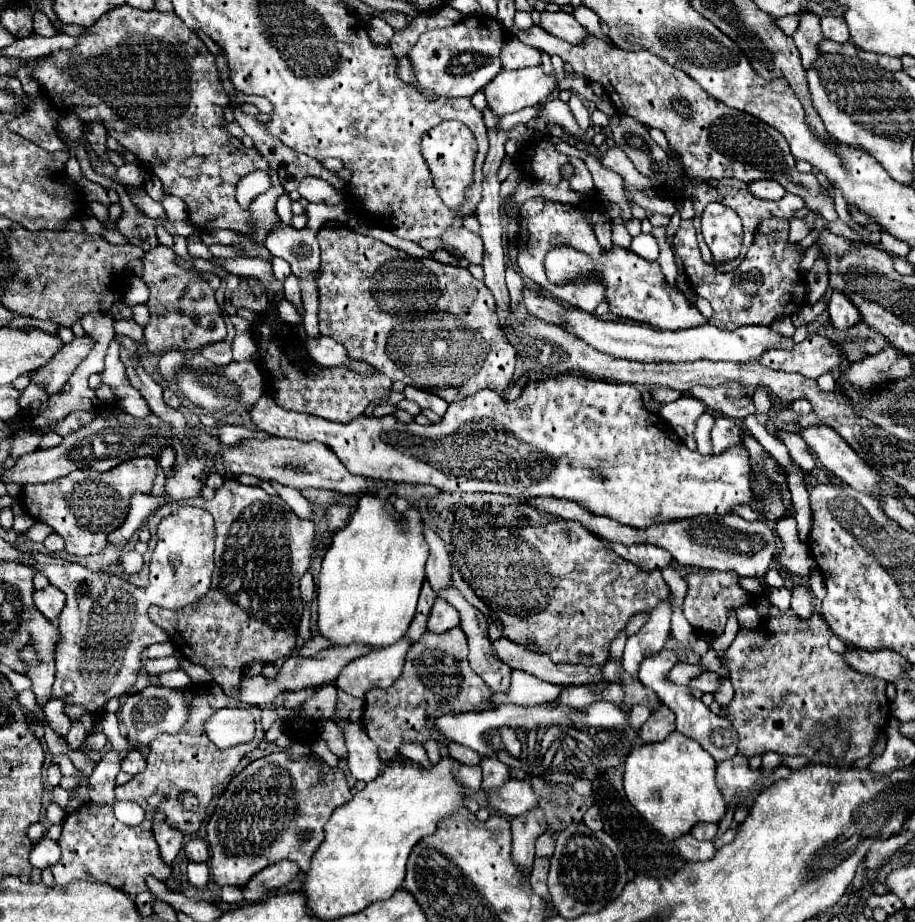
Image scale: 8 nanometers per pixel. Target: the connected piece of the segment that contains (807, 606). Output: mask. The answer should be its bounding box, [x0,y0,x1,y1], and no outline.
[792,587,814,617]

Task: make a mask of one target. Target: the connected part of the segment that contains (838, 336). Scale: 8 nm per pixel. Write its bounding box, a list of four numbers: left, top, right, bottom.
[816,323,890,363]

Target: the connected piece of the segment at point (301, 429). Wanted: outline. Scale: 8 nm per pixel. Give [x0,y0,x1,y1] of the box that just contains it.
[250,375,752,529]

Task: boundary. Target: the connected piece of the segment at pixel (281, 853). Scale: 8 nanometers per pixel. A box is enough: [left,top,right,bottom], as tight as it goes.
[206,753,352,887]

